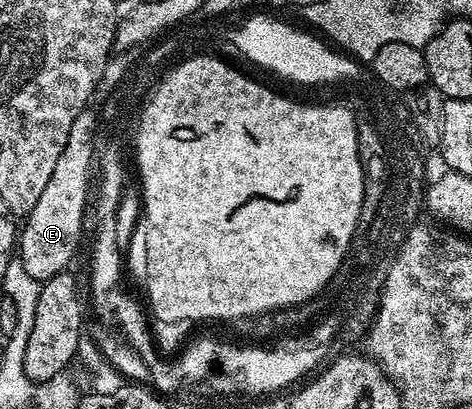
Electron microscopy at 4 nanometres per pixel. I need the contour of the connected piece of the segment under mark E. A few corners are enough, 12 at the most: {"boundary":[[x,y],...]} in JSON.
{"boundary":[[76,115],[16,253],[43,282],[71,268],[86,217],[94,131]]}

